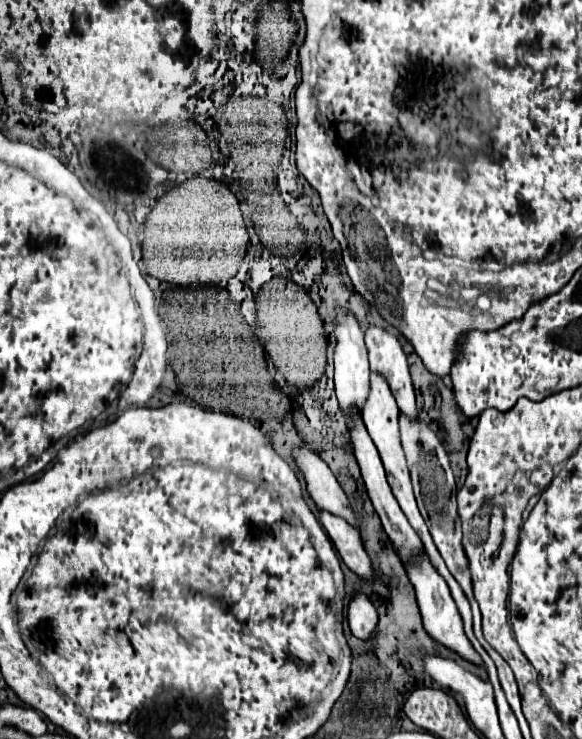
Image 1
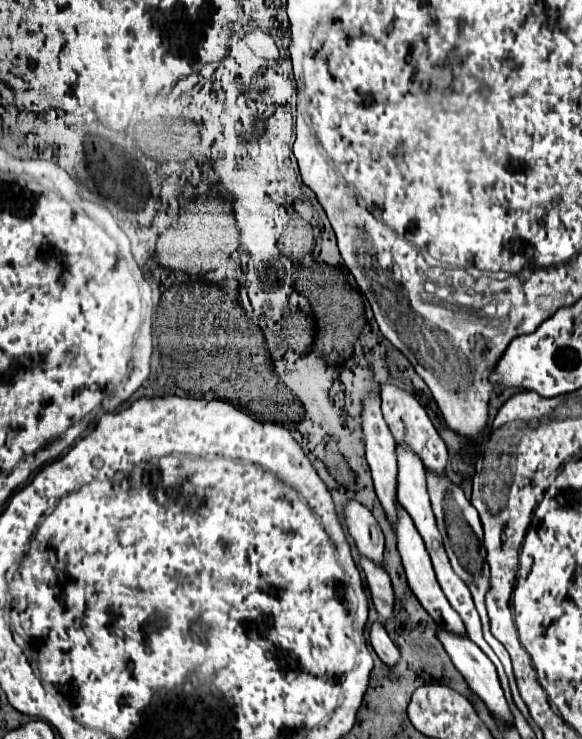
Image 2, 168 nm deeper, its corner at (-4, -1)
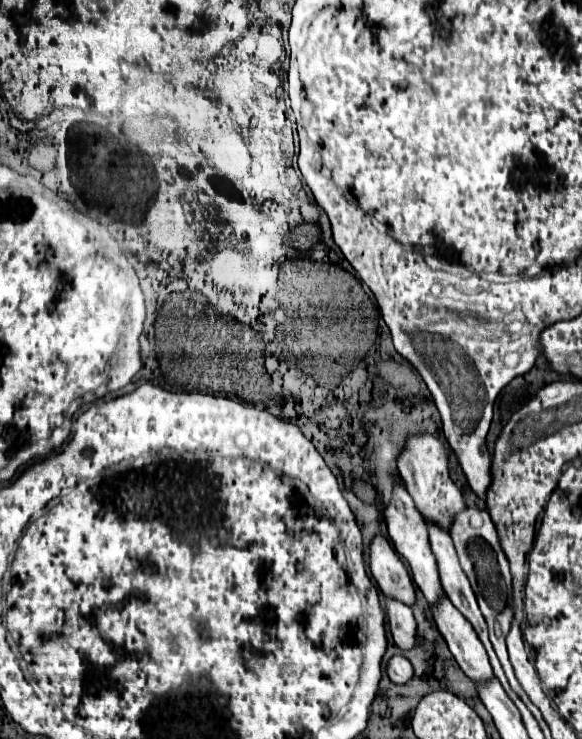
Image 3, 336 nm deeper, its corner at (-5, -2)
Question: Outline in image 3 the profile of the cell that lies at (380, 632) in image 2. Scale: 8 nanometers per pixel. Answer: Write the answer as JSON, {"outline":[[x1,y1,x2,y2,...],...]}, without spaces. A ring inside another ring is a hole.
{"outline":[[395,655,395,657,389,661,389,665,387,665,387,675,389,675,389,679,391,679,393,683,405,685,405,683,409,683,411,677,413,677,413,667,411,667,411,663,409,663,403,655]]}

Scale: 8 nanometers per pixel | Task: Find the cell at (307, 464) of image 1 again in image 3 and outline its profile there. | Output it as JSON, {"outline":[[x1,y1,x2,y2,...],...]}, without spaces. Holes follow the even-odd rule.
{"outline":[[381,535,371,543,371,573,385,597,397,599,409,607,415,605,415,585,411,577,407,577,409,573,397,551,393,551,389,541]]}

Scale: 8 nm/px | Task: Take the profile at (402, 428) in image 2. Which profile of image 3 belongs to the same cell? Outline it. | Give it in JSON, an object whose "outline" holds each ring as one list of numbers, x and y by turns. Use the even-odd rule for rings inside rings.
{"outline":[[415,435,407,439,407,445,403,449,403,453,397,459,397,467,399,473,405,481,405,487,409,491,409,495,415,501,417,511,429,521,435,523,439,527,443,527,443,531,449,531,455,515,459,511,465,511,465,499,461,489,451,481,449,477,449,465,447,465,447,447,433,435]]}

